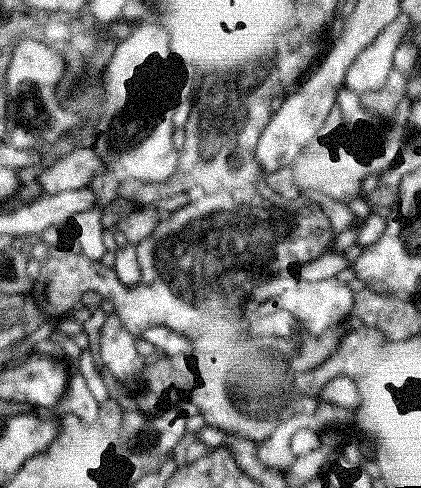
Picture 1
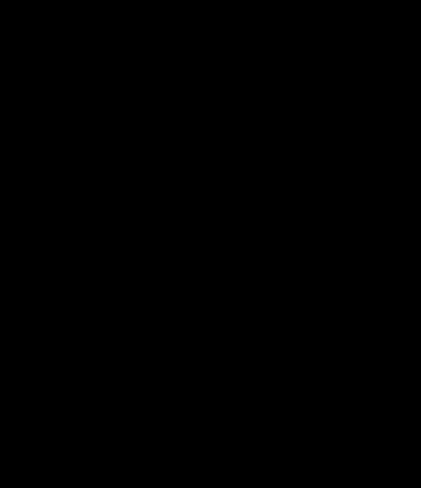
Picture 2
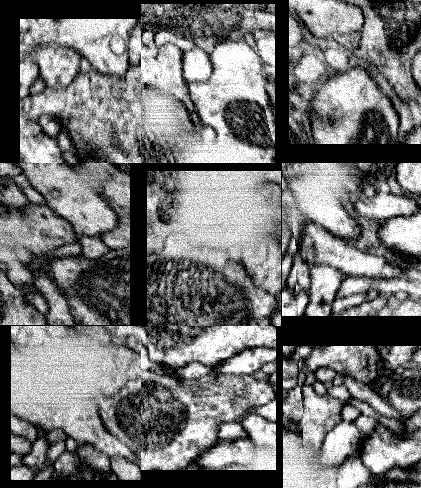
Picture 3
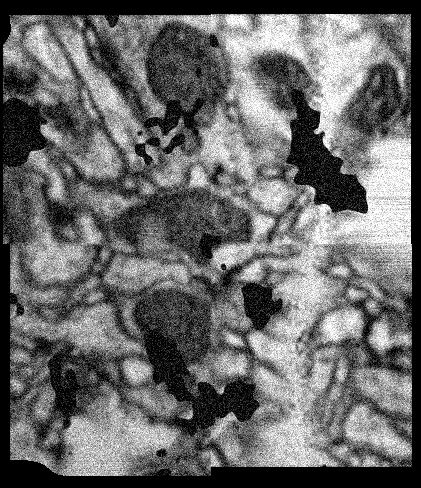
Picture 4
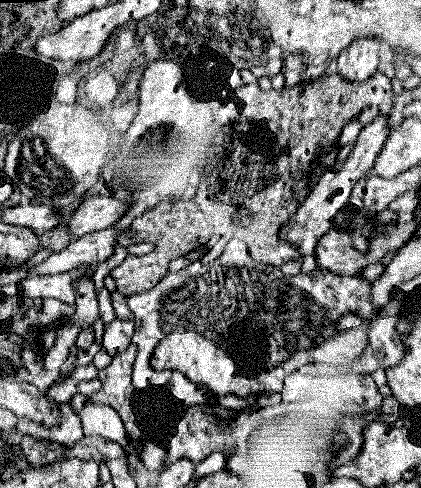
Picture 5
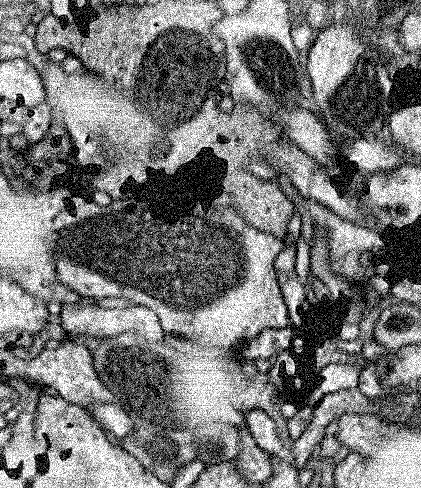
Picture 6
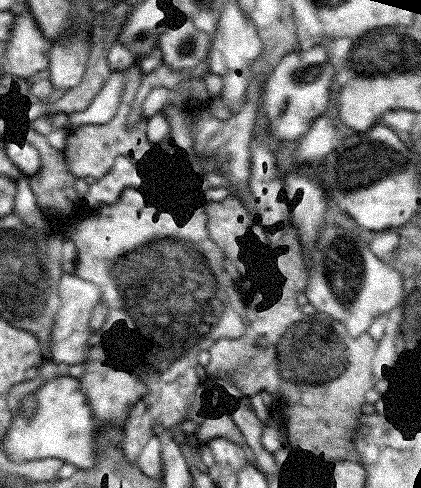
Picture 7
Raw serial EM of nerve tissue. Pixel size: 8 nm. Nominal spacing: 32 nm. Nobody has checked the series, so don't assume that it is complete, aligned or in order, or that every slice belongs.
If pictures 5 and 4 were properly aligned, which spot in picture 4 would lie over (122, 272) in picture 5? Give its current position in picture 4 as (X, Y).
(286, 193)

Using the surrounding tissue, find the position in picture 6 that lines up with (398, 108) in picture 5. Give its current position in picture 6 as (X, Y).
(30, 49)

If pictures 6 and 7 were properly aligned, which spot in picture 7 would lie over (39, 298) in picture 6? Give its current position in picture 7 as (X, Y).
(86, 384)

